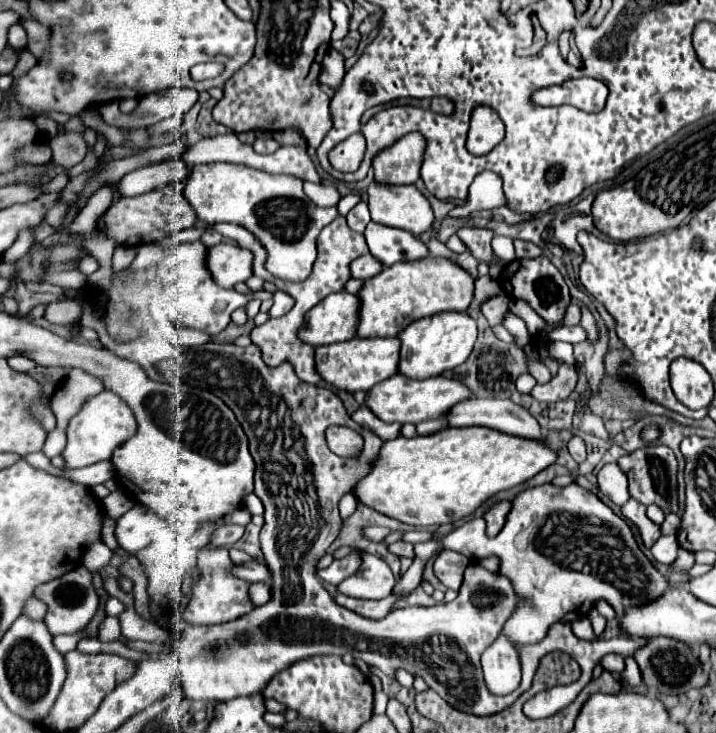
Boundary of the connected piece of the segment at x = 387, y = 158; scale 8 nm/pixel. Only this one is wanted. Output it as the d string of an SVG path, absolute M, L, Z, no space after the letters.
M407 133L397 139L391 147L381 149L373 157L375 181L409 185L419 179L427 139L421 133Z

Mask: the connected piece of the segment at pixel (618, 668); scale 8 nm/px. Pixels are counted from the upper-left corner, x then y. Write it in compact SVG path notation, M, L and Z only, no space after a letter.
M611 653L611 655L605 655L605 657L601 659L601 665L603 665L603 669L607 669L607 671L621 673L623 667L625 667L625 659L623 659L623 655Z

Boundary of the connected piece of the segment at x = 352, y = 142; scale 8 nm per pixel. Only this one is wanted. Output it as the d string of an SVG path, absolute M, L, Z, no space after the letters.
M355 133L331 149L329 161L337 171L357 171L363 153L365 153L365 139L363 135Z

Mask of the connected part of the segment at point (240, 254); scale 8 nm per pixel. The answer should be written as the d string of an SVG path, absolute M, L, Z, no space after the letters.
M221 243L209 247L207 265L215 281L223 287L233 287L239 281L247 281L253 275L253 253L233 243Z

